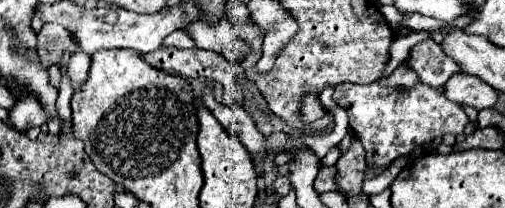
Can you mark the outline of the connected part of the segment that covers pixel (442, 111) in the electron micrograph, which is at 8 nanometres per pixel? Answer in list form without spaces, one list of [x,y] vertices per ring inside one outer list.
[[[404,64],[398,66],[394,70],[392,76],[388,78],[380,78],[372,84],[338,84],[334,88],[332,100],[344,108],[348,112],[348,120],[350,120],[350,128],[356,136],[360,136],[360,142],[364,146],[366,152],[366,162],[368,168],[376,170],[376,168],[388,168],[390,162],[398,156],[404,156],[408,152],[412,152],[416,146],[424,144],[424,142],[432,142],[436,136],[444,136],[444,134],[462,134],[464,126],[468,124],[468,116],[464,114],[462,106],[448,100],[438,88],[426,86],[420,82],[420,78],[416,76],[414,70],[406,68]]]

